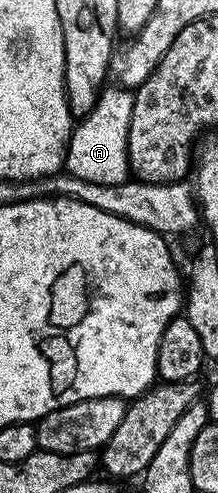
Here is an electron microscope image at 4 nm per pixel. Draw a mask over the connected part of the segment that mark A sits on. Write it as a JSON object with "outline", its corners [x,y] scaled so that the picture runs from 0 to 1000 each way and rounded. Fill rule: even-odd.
{"outline":[[[537,168],[509,174],[509,181],[505,174],[472,178],[413,231],[335,256],[321,286],[303,292],[298,349],[404,371],[509,375],[583,365],[601,357],[587,266],[606,249],[615,191]]]}

